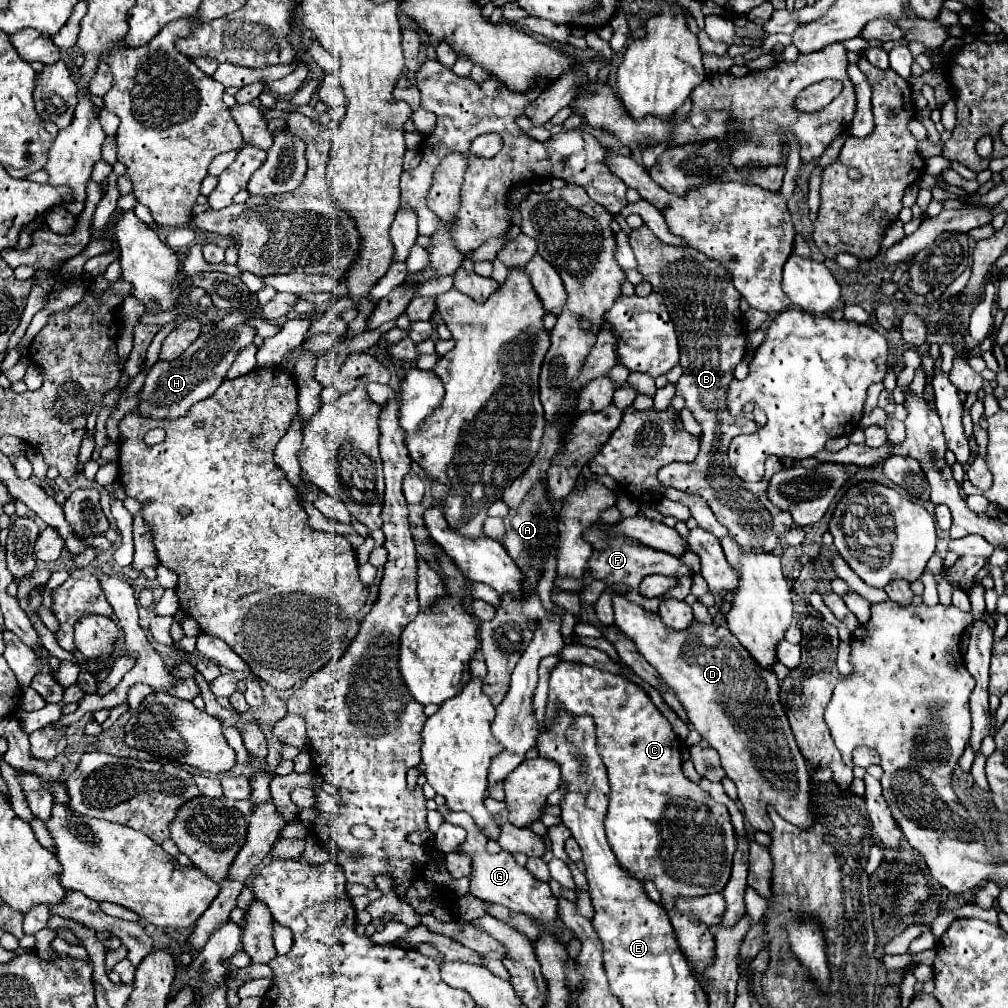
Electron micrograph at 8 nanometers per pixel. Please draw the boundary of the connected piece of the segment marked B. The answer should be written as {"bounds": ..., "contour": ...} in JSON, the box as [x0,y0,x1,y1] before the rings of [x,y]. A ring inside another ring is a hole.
{"bounds":[630,233,792,553],"contour":[[[632,233],[630,241],[632,241],[632,251],[636,255],[636,261],[638,261],[638,271],[642,273],[644,281],[648,281],[652,285],[652,291],[660,293],[664,297],[664,303],[668,307],[668,313],[670,313],[676,333],[678,333],[680,365],[682,365],[684,373],[676,383],[676,395],[682,395],[686,399],[686,407],[692,411],[694,419],[702,427],[700,451],[696,455],[696,461],[664,465],[658,473],[658,481],[664,487],[674,487],[684,493],[690,493],[690,495],[696,493],[696,495],[704,497],[704,501],[708,503],[708,507],[712,509],[716,519],[728,527],[728,531],[732,533],[732,537],[738,541],[738,545],[742,549],[754,549],[754,551],[764,551],[764,553],[774,551],[776,543],[778,543],[778,535],[792,527],[790,513],[772,509],[772,503],[766,497],[770,477],[782,469],[780,459],[778,457],[768,459],[766,475],[760,483],[746,483],[744,479],[736,477],[736,473],[732,473],[732,467],[728,465],[730,441],[740,433],[754,433],[758,429],[758,425],[754,421],[742,421],[742,417],[732,417],[732,413],[728,413],[728,403],[726,403],[728,385],[734,379],[734,367],[742,361],[742,357],[746,353],[746,327],[742,323],[742,313],[738,307],[740,293],[732,285],[728,271],[718,261],[704,257],[704,253],[698,253],[692,247],[664,245],[654,233]]]}

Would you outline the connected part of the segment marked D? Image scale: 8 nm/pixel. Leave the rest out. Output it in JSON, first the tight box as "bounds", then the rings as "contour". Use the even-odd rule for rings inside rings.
{"bounds":[612,593,812,833],"contour":[[[612,593],[612,609],[616,627],[638,645],[638,651],[658,671],[664,683],[678,695],[686,715],[690,717],[692,727],[718,751],[726,775],[734,781],[738,789],[738,801],[744,807],[744,817],[748,819],[748,823],[756,831],[768,833],[772,829],[772,821],[766,813],[766,805],[770,803],[786,821],[808,827],[812,823],[812,809],[808,801],[810,773],[806,759],[802,757],[794,741],[786,711],[780,703],[780,681],[776,673],[770,667],[762,667],[756,659],[752,659],[752,655],[724,625],[706,625],[694,619],[688,629],[676,631],[672,627],[666,627],[660,621],[658,613],[648,613],[644,607],[634,605],[620,593]]]}

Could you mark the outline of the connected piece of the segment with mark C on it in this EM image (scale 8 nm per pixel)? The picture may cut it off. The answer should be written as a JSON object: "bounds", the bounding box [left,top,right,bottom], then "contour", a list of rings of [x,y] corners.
{"bounds":[546,661,736,983],"contour":[[[560,661],[556,667],[550,669],[550,689],[548,689],[548,705],[546,705],[546,721],[552,721],[558,717],[560,711],[566,711],[570,713],[572,717],[580,717],[580,715],[590,715],[596,723],[596,739],[598,739],[598,751],[602,753],[602,761],[606,765],[606,771],[608,771],[608,779],[610,779],[610,807],[608,807],[608,843],[616,855],[616,859],[620,861],[620,865],[624,869],[628,869],[630,873],[636,873],[636,877],[640,881],[654,881],[660,895],[662,895],[662,905],[666,907],[670,919],[672,919],[672,927],[676,931],[676,937],[678,937],[678,943],[680,943],[680,949],[684,951],[686,959],[692,963],[692,971],[696,975],[696,979],[702,983],[700,979],[700,971],[712,963],[712,957],[714,957],[714,935],[710,933],[710,927],[708,925],[702,925],[696,917],[688,917],[688,915],[682,915],[682,913],[676,913],[674,909],[674,899],[678,895],[684,895],[684,897],[696,897],[696,895],[706,895],[706,893],[714,893],[714,891],[722,891],[728,883],[728,877],[730,877],[730,871],[732,871],[732,855],[734,855],[734,849],[736,849],[736,837],[734,837],[734,827],[730,823],[730,813],[724,805],[716,803],[698,783],[692,783],[688,777],[684,777],[682,773],[682,757],[680,757],[680,739],[678,735],[672,731],[672,725],[668,723],[668,719],[656,709],[656,705],[652,703],[652,699],[646,695],[646,691],[642,687],[638,687],[636,683],[628,681],[624,675],[616,675],[616,673],[608,673],[608,671],[602,671],[602,669],[596,669],[596,667],[590,667],[590,665],[582,665],[582,663],[568,663],[568,661]]]}

